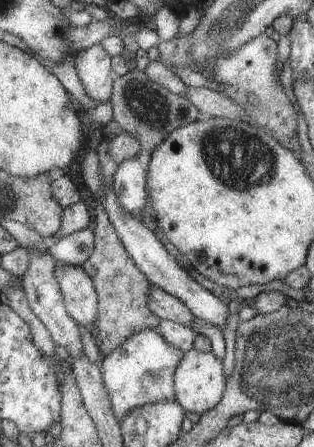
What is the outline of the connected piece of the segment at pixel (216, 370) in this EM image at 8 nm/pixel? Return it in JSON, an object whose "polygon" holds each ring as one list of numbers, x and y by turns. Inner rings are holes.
{"polygon":[[192,348,183,353,173,373,174,400,183,411,203,414,212,409,222,397,225,390,225,379,222,374,222,362,211,353,196,351]]}

